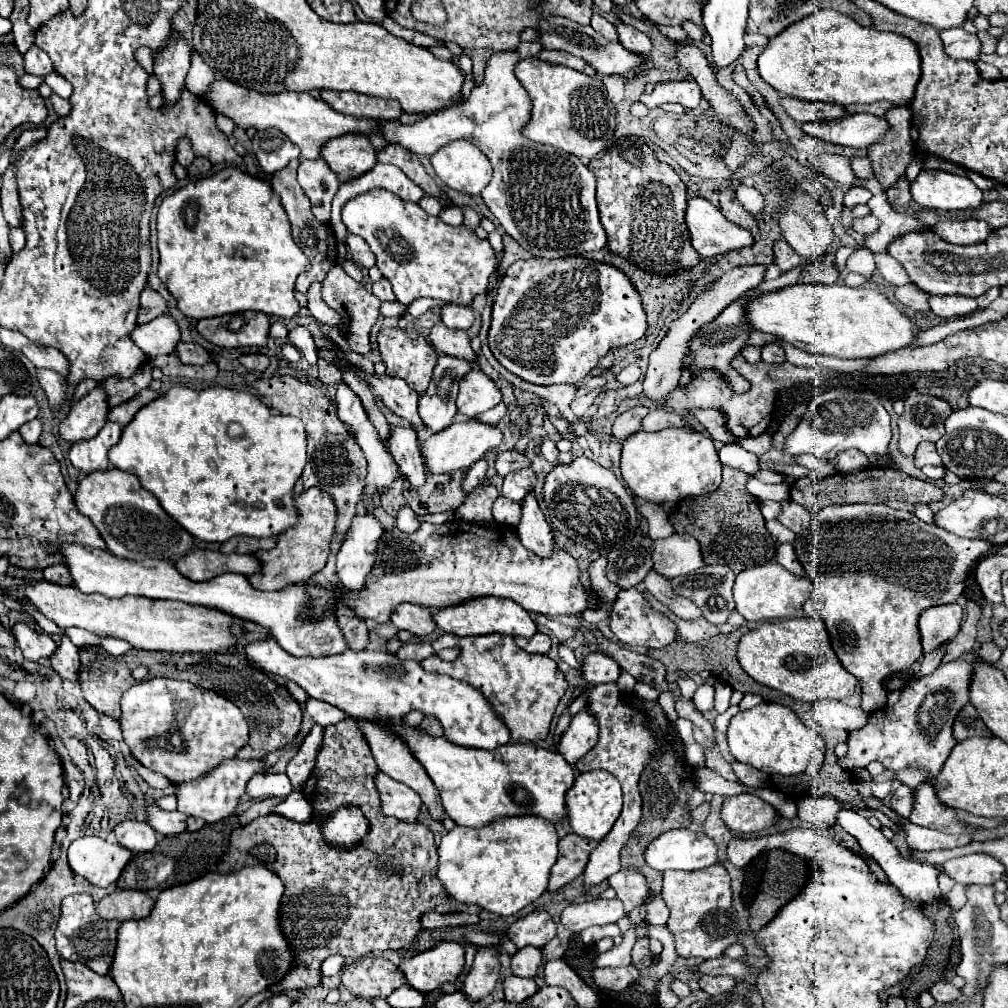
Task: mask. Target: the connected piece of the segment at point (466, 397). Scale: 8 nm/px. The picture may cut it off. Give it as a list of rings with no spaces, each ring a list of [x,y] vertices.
[[[474,366],[474,370],[470,370],[460,380],[460,392],[456,400],[460,414],[476,418],[478,414],[494,408],[500,400],[502,400],[500,390],[478,366]]]

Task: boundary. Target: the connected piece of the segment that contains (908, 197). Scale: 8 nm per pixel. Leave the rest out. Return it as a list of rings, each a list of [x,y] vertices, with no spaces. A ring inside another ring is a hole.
[[[902,176],[892,188],[886,190],[886,196],[888,196],[888,204],[892,208],[904,208],[912,202],[912,194],[910,194],[910,186],[906,182],[906,178]]]

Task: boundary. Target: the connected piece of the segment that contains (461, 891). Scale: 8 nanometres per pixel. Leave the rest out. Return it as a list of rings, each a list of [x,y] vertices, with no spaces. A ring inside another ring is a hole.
[[[542,816],[498,818],[482,828],[452,828],[442,838],[438,854],[438,878],[452,898],[510,916],[546,892],[550,870],[558,858],[558,832]]]

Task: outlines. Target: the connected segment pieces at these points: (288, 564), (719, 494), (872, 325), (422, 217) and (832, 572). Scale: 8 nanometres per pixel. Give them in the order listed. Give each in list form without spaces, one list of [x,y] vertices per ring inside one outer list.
[[[308,488],[300,496],[294,498],[300,510],[298,526],[282,532],[278,536],[278,544],[268,552],[256,552],[258,560],[262,560],[262,570],[248,576],[248,580],[258,590],[276,590],[290,584],[298,584],[302,580],[310,580],[316,572],[320,572],[330,554],[330,540],[336,528],[336,504],[334,500],[322,492],[320,488]]]
[[[724,466],[722,482],[714,492],[686,498],[674,508],[678,512],[670,514],[670,522],[678,534],[686,532],[702,544],[702,556],[706,564],[726,564],[746,570],[774,560],[778,540],[766,530],[760,502],[746,490],[746,480],[746,472]]]
[[[796,284],[766,296],[758,296],[748,306],[748,320],[754,330],[776,334],[804,352],[838,358],[876,358],[886,352],[906,348],[916,340],[916,324],[902,314],[886,298],[886,294],[874,288],[850,288],[846,284]]]
[[[374,188],[358,194],[356,198],[350,198],[342,208],[342,222],[350,234],[356,234],[368,242],[378,258],[380,272],[392,284],[396,300],[406,306],[426,296],[448,300],[458,306],[468,306],[476,294],[486,292],[490,276],[496,272],[496,256],[488,240],[480,240],[474,230],[466,226],[448,226],[440,218],[426,214],[418,204],[406,202],[384,188]]]
[[[842,504],[842,506],[826,506],[826,508],[822,508],[822,512],[818,512],[818,516],[814,516],[812,524],[798,536],[794,548],[796,548],[800,564],[806,568],[806,572],[808,572],[812,584],[814,584],[814,592],[810,594],[810,600],[806,600],[806,604],[804,604],[806,616],[818,616],[818,618],[824,620],[824,624],[828,628],[828,634],[830,634],[832,648],[834,648],[838,660],[842,662],[842,666],[852,676],[856,676],[856,680],[861,684],[862,710],[876,712],[878,708],[884,708],[886,700],[888,700],[888,692],[886,692],[886,686],[884,686],[886,682],[884,680],[888,676],[896,674],[896,672],[910,670],[912,664],[918,662],[920,656],[922,656],[922,642],[920,642],[920,630],[918,630],[918,618],[920,618],[920,614],[926,608],[930,608],[930,606],[940,606],[940,604],[956,602],[956,598],[964,590],[964,578],[966,578],[966,572],[968,572],[970,564],[974,560],[978,560],[982,554],[992,552],[994,548],[998,548],[998,544],[994,544],[990,540],[982,540],[982,538],[960,538],[956,534],[946,532],[940,526],[934,526],[934,524],[930,526],[930,524],[918,520],[914,514],[910,514],[906,510],[892,510],[892,508],[880,506],[880,504]]]

